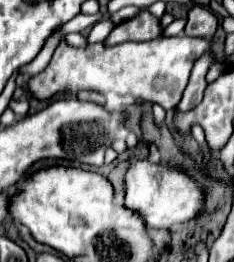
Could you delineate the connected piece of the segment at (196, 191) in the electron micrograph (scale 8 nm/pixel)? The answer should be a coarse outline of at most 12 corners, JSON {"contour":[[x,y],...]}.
{"contour":[[148,159],[124,175],[124,207],[148,229],[204,209],[200,185]]}

